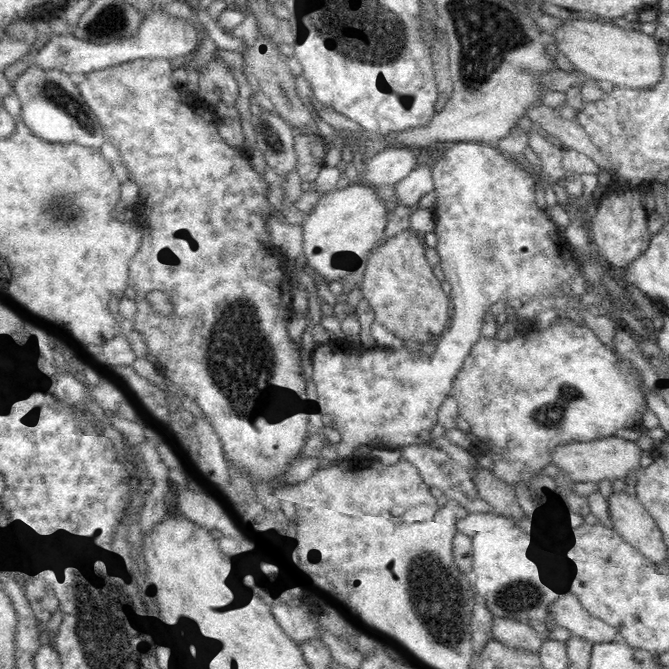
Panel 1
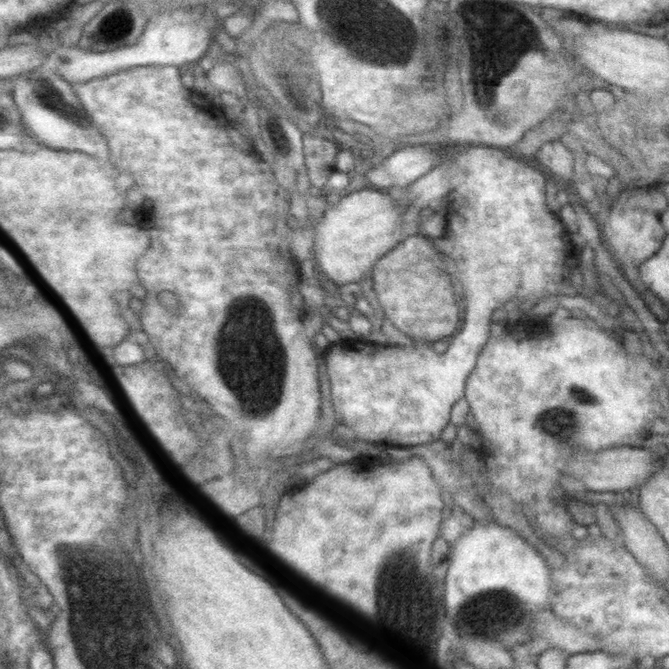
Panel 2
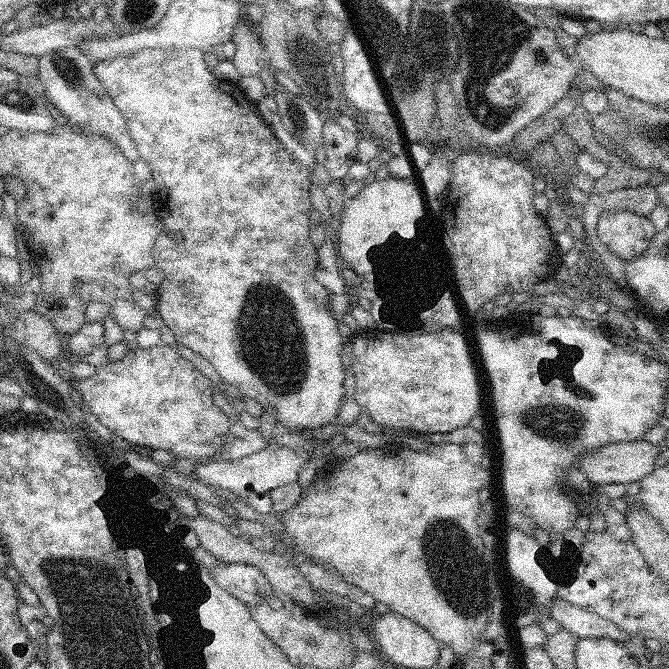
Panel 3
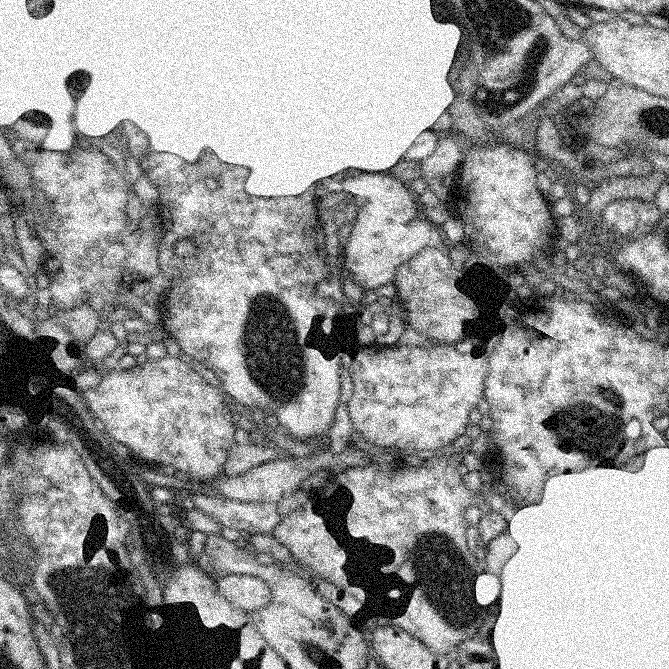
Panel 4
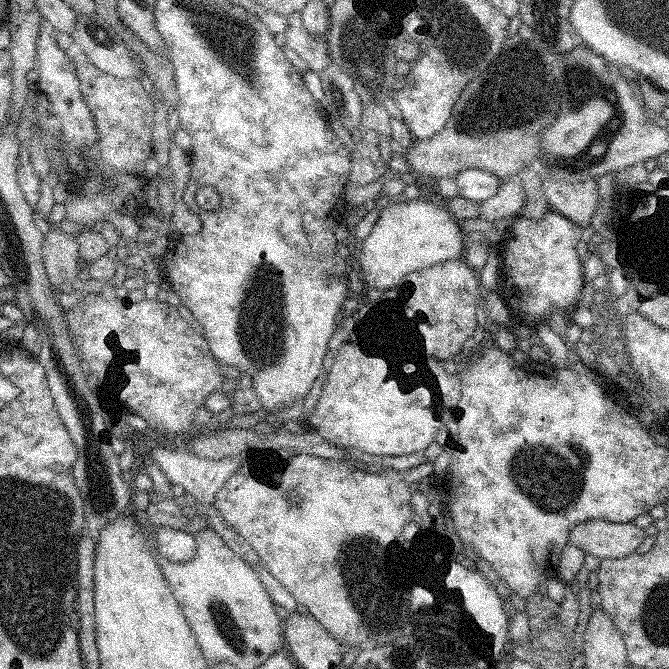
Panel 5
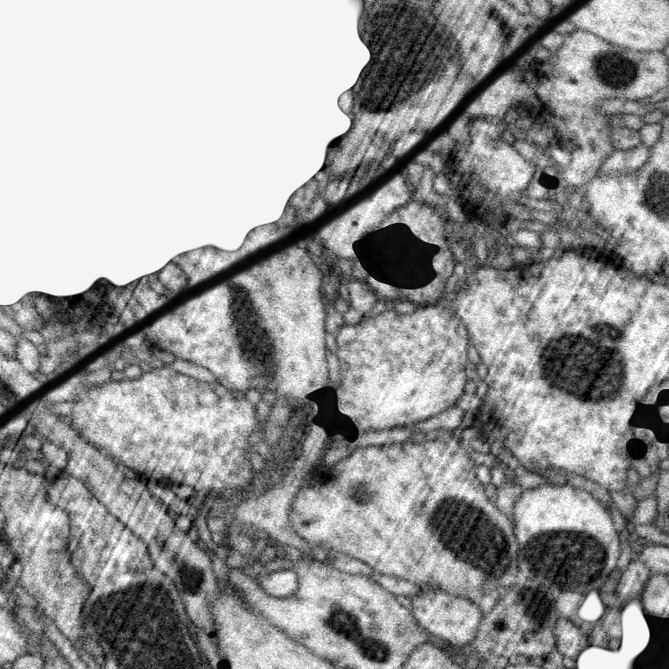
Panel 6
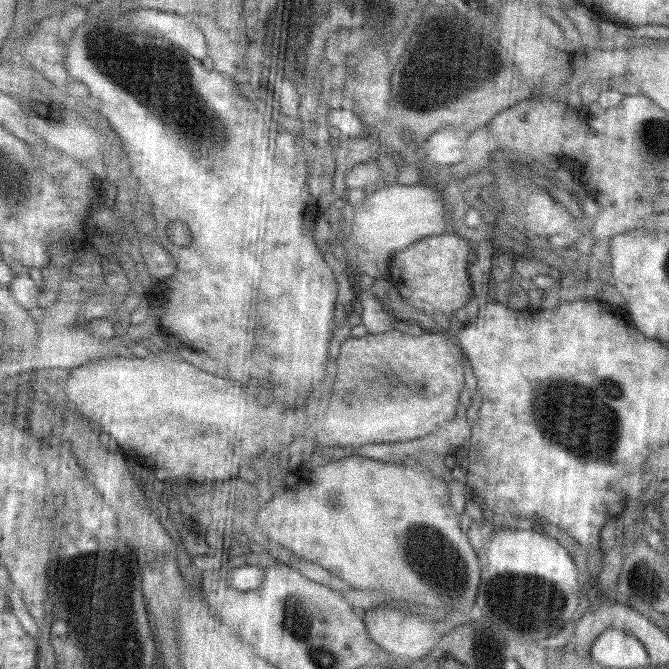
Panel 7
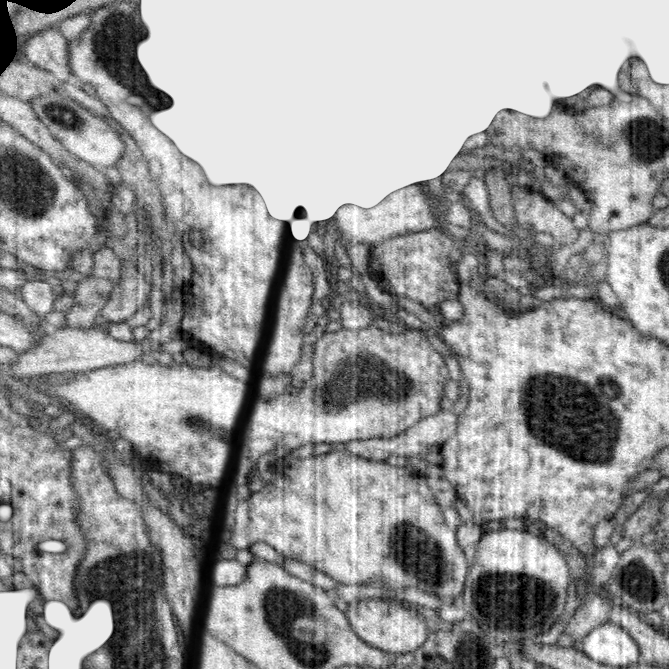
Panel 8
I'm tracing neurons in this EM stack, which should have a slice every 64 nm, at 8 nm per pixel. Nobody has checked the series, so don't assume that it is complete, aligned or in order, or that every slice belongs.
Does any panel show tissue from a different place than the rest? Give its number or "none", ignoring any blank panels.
none

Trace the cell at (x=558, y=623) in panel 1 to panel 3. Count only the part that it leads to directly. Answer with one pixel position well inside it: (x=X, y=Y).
(x=587, y=625)

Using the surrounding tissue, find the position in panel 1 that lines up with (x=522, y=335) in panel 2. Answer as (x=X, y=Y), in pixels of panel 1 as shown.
(x=512, y=334)

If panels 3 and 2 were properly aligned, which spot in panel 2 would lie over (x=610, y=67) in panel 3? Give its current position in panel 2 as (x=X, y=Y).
(x=616, y=68)

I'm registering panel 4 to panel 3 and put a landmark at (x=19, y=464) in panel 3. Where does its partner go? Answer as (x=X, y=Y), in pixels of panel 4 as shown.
(x=29, y=475)

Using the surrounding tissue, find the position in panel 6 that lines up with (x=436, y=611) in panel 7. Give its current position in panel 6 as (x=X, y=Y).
(x=481, y=584)

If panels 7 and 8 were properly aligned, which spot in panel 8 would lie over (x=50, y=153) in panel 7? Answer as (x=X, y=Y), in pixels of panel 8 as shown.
(x=62, y=156)

